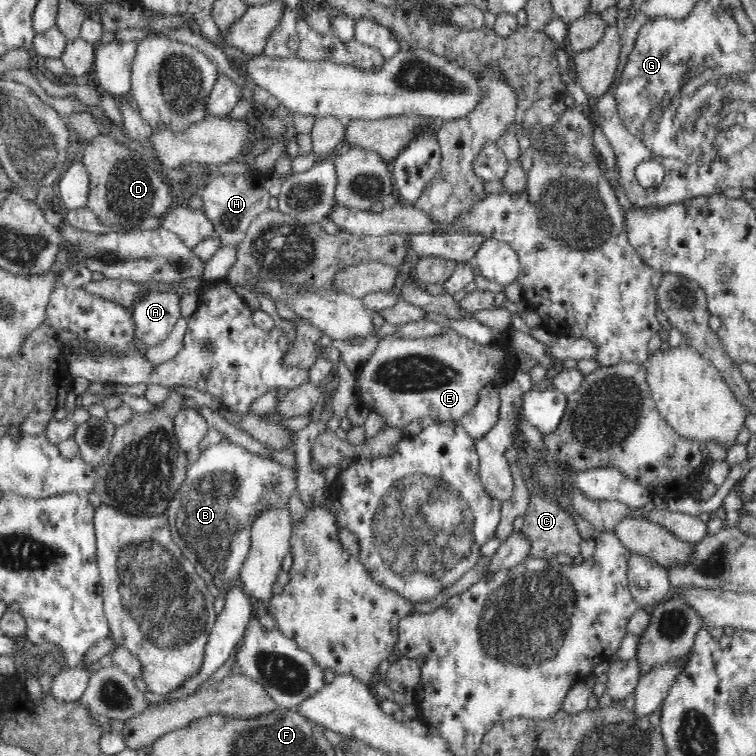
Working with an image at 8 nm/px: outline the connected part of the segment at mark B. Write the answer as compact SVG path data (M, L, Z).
M226 440L198 449L198 452L199 457L187 466L184 482L174 494L174 502L168 506L163 521L168 525L178 548L196 566L196 572L202 576L202 580L208 586L216 584L216 590L224 595L230 578L241 572L246 560L250 546L250 518L254 518L254 511L266 507L267 503L278 503L278 509L286 509L292 494L297 494L298 471L283 466L274 458L262 458Z

